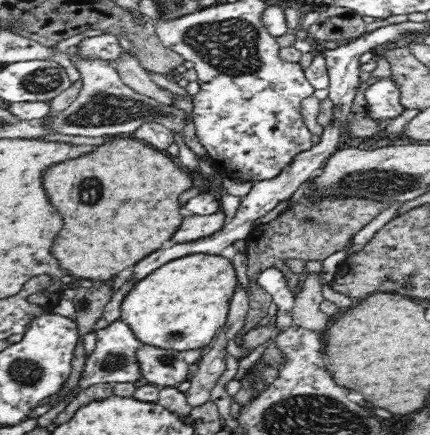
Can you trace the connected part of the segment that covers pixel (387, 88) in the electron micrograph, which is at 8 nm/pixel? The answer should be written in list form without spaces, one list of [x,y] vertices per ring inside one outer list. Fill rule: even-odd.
[[[381,78],[380,81],[369,85],[363,96],[366,99],[366,112],[375,121],[393,119],[403,113],[398,86],[390,78]]]

